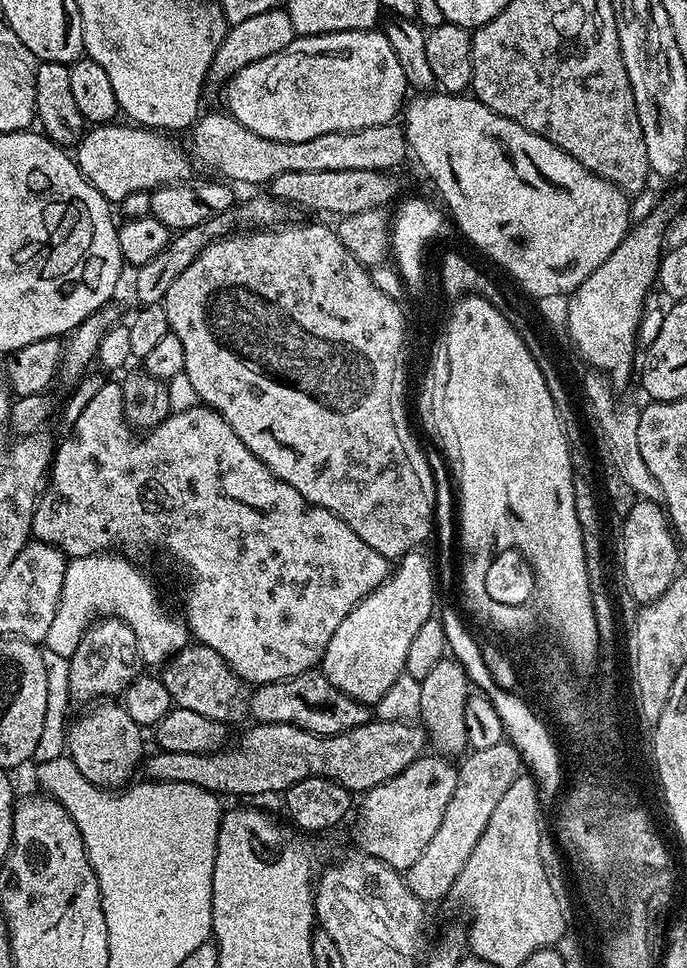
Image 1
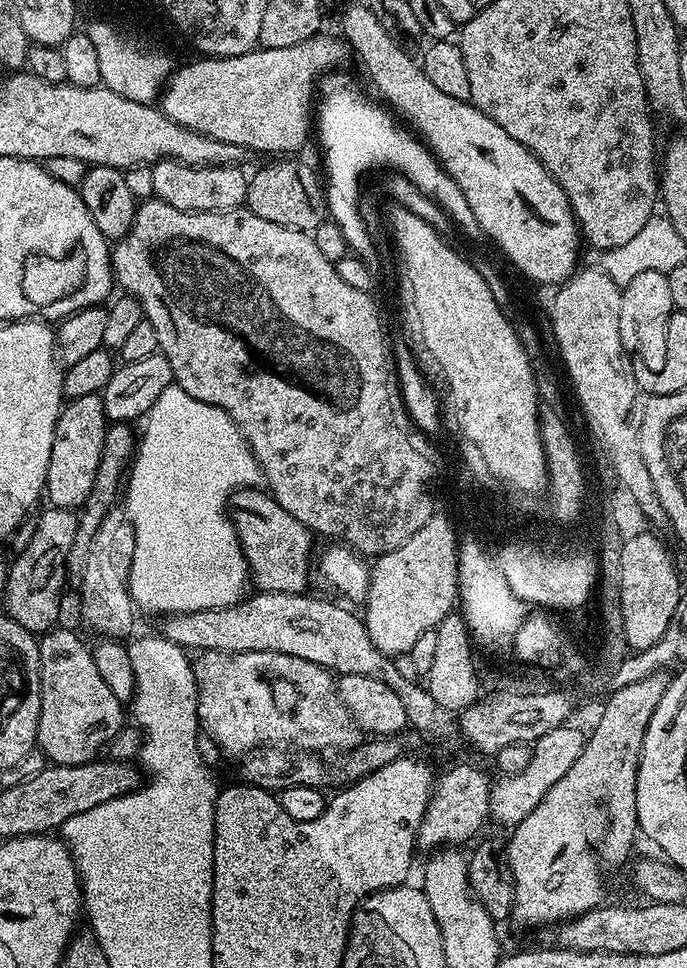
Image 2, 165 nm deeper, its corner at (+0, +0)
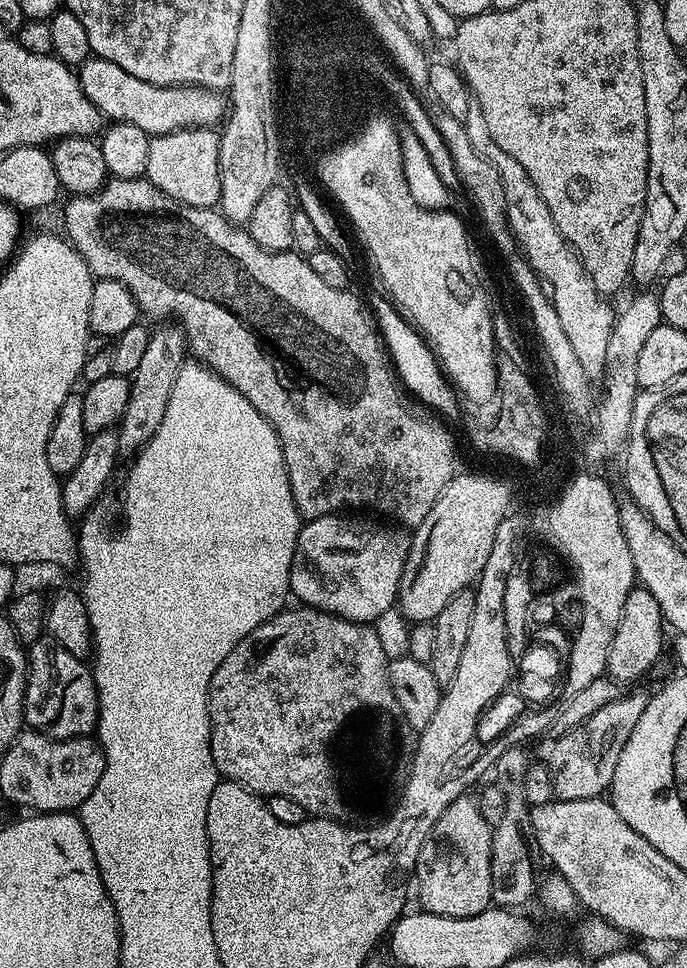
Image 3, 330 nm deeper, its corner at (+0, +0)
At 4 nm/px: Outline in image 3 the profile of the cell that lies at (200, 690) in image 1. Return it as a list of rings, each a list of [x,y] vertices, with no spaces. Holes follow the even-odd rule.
[[[285,607],[269,618],[267,622],[258,625],[252,631],[251,636],[238,642],[238,646],[234,646],[234,650],[230,650],[230,654],[222,662],[222,666],[218,666],[218,670],[214,670],[214,678],[210,678],[208,713],[212,727],[212,757],[216,763],[217,773],[225,781],[241,784],[242,787],[249,788],[251,792],[261,798],[269,796],[294,798],[294,802],[298,802],[298,806],[302,806],[305,813],[316,818],[356,822],[359,821],[356,819],[360,815],[372,816],[375,812],[380,811],[383,813],[393,803],[398,790],[403,788],[404,783],[408,781],[408,771],[412,769],[412,759],[416,753],[418,739],[417,729],[412,728],[410,722],[404,719],[402,706],[398,706],[398,698],[394,694],[392,683],[388,677],[390,663],[388,655],[382,650],[382,642],[378,642],[378,634],[371,623],[357,624],[355,620],[348,620],[345,616],[335,616],[333,612],[324,612],[320,608],[295,607]],[[367,708],[368,745],[365,748],[355,748],[354,745],[348,744],[348,732],[344,729],[344,723],[354,719],[359,712],[364,712]]]

